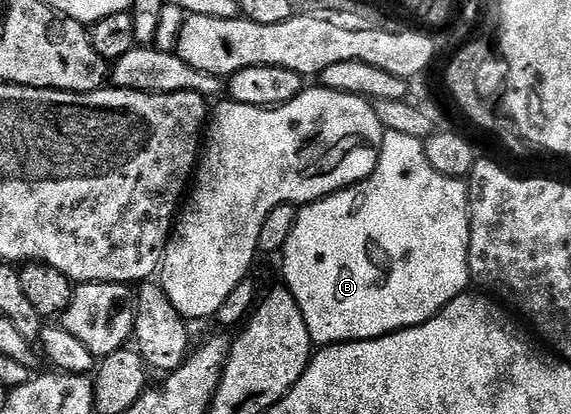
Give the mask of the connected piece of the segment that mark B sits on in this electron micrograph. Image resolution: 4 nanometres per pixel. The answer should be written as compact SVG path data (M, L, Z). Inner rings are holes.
M386 132L381 144L379 163L368 179L360 181L358 185L348 185L346 189L340 189L330 197L321 197L297 209L295 227L291 227L291 239L287 239L281 259L281 273L285 276L284 288L289 289L291 295L295 295L295 303L299 303L303 319L307 319L307 331L314 346L341 345L345 341L374 341L388 333L422 325L427 319L434 317L444 305L451 303L470 288L469 186L460 177L439 175L439 171L435 171L435 167L427 163L422 138Z

